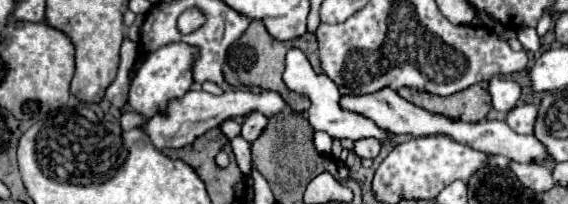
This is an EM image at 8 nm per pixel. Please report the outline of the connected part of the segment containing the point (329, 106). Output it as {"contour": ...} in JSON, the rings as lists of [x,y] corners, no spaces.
{"contour":[[[292,48],[288,54],[286,54],[286,72],[284,72],[284,82],[290,90],[298,92],[298,94],[304,94],[310,98],[312,106],[308,110],[308,120],[310,120],[310,126],[318,132],[326,132],[330,134],[332,138],[350,138],[352,142],[356,140],[362,140],[362,138],[376,138],[380,144],[386,144],[388,138],[390,138],[390,132],[384,130],[384,128],[378,128],[372,120],[364,118],[364,116],[356,116],[354,112],[344,112],[340,108],[340,92],[338,92],[338,86],[324,74],[316,74],[308,62],[308,58],[302,54],[302,50],[298,48]]]}

